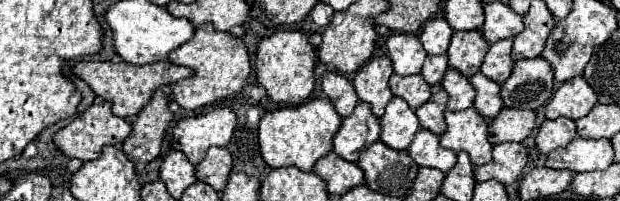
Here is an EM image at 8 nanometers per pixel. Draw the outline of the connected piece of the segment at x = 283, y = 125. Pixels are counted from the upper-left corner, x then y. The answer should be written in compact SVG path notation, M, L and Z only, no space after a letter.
M307 100L299 106L289 106L289 108L279 108L267 112L257 130L259 138L259 152L263 160L271 168L281 168L281 166L297 166L303 172L311 172L315 166L315 160L321 156L327 156L333 148L331 140L341 124L341 116L335 112L333 104L329 100Z

